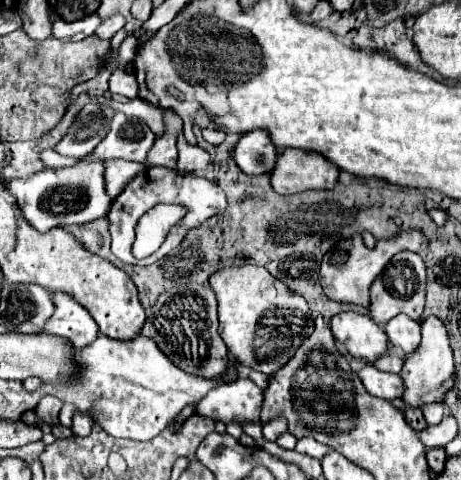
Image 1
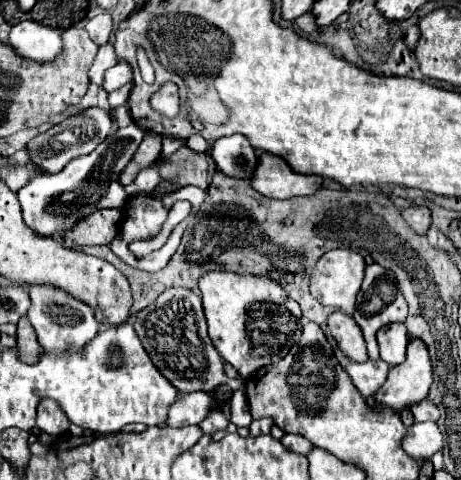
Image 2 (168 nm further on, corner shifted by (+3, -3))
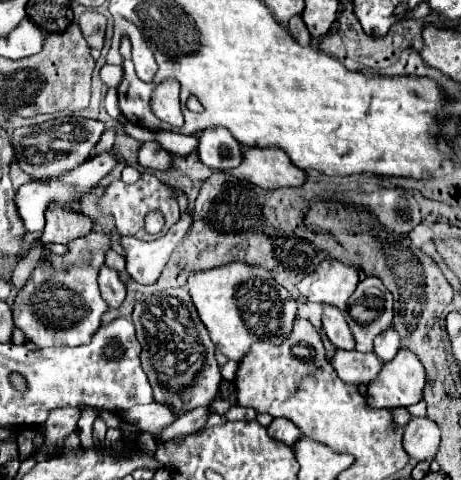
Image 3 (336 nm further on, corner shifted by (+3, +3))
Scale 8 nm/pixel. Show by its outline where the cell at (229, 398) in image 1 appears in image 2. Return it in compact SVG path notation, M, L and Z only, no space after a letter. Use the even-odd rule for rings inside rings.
M191 392L191 394L183 394L183 398L179 398L179 402L175 402L175 406L171 406L171 414L167 418L167 424L171 428L181 428L185 424L201 424L207 414L213 410L215 406L215 396L211 392Z

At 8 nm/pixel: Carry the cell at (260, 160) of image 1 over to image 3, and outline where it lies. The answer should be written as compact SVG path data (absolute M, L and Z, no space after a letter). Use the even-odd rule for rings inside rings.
M207 128L197 134L197 156L213 170L235 168L243 160L239 142L225 128Z

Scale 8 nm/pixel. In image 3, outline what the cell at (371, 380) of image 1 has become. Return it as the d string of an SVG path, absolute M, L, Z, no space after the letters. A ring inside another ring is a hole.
M335 350L333 358L329 360L335 368L337 376L347 384L369 384L379 374L383 362L371 354L359 354L355 350Z

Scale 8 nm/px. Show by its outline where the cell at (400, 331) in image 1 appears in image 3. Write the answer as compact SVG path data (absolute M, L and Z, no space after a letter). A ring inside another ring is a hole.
M389 328L387 332L383 332L383 334L379 334L379 336L375 338L375 348L373 348L373 352L377 354L377 358L379 358L381 362L393 360L395 354L397 354L397 350L399 350L399 336L395 336L393 328Z

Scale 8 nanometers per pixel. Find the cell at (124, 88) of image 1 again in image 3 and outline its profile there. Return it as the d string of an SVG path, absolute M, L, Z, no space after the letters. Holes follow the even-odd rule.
M105 64L105 66L101 68L101 80L103 80L109 88L117 88L121 78L123 78L123 68L121 68L121 66L109 66L109 64Z

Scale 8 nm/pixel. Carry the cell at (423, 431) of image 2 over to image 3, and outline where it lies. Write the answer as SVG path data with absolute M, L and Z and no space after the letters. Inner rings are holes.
M411 418L405 426L403 448L417 462L431 462L439 448L439 426L429 418Z

